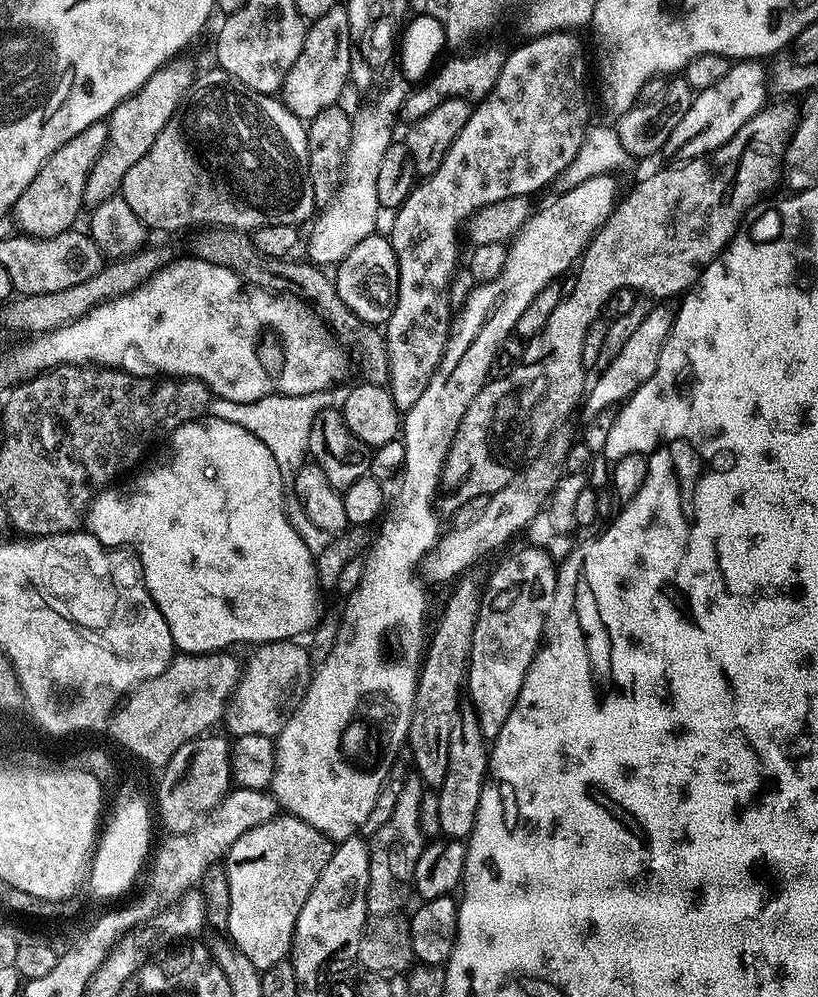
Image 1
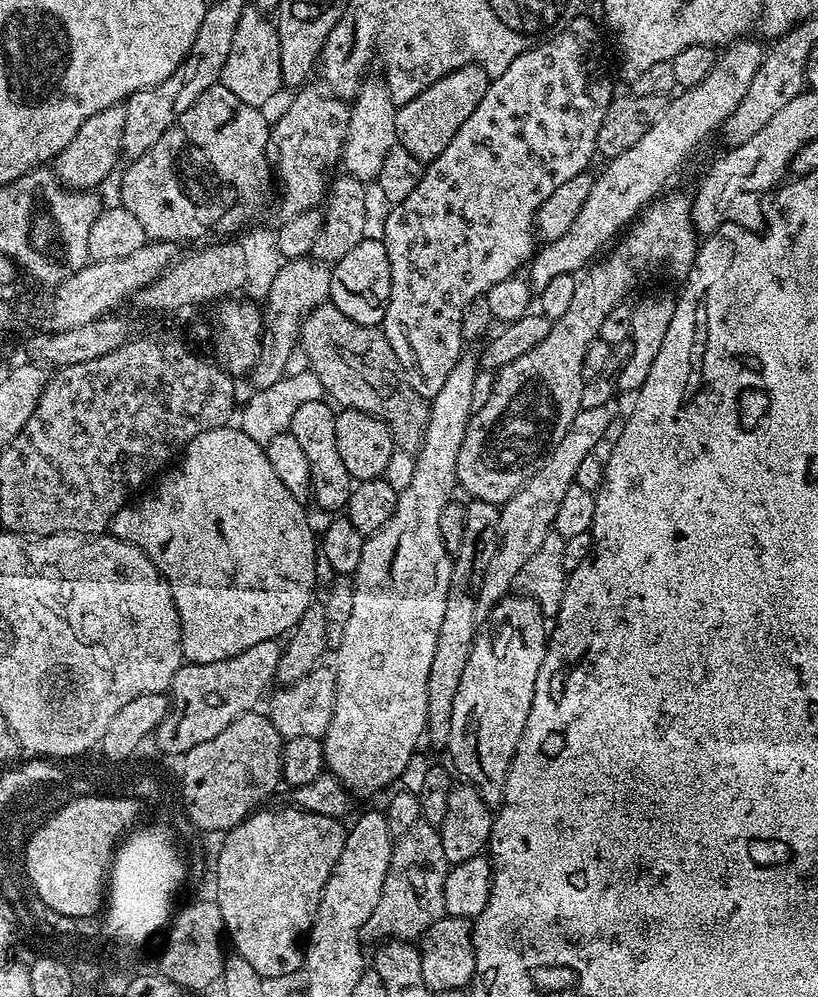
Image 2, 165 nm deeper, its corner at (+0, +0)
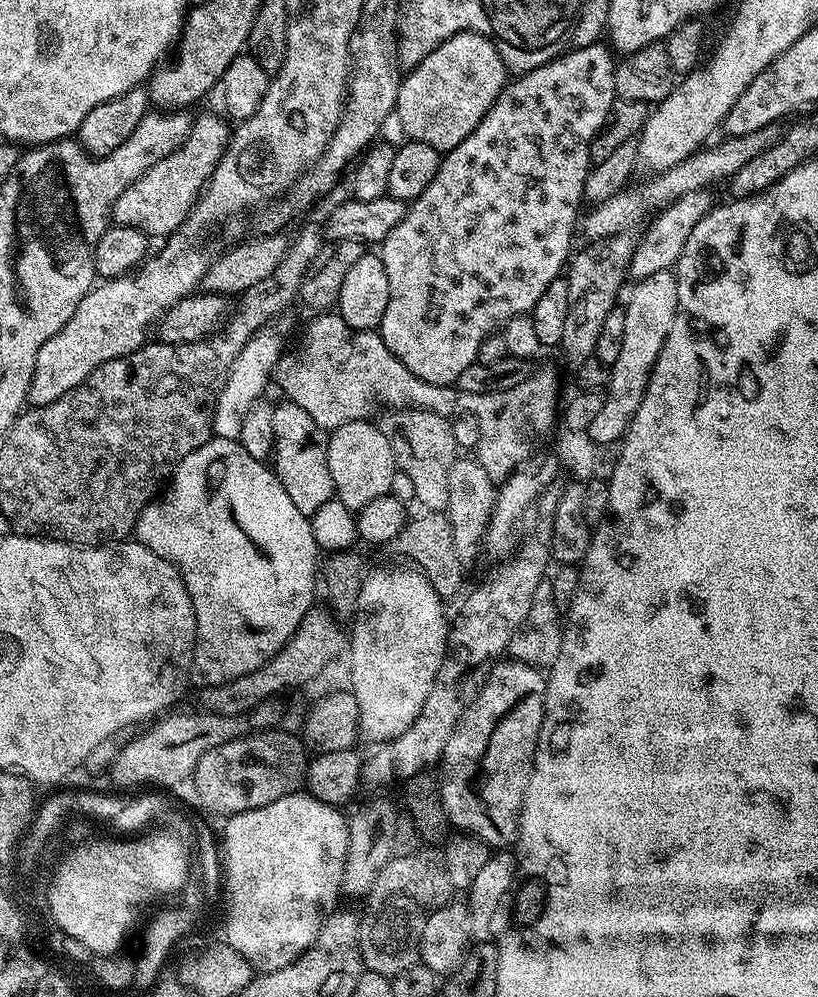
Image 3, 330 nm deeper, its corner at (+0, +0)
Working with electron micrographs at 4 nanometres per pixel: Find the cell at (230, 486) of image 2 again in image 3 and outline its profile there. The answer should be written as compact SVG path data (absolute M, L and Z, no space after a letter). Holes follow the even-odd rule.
M213 438L207 440L202 446L198 446L198 450L186 454L186 458L182 458L182 462L172 473L170 483L163 489L162 495L153 499L151 504L147 504L141 510L140 517L136 519L134 536L137 541L146 545L150 550L154 550L154 554L175 564L176 569L180 571L180 576L184 579L184 585L192 599L196 619L196 649L192 651L192 668L195 679L197 676L204 686L229 684L232 680L258 670L270 657L280 653L288 639L299 630L304 615L314 606L314 584L318 575L318 558L316 560L318 549L312 533L312 521L302 514L302 510L298 510L298 506L294 506L294 502L290 502L290 494L282 490L282 482L278 482L275 471L265 461L250 458L250 454L246 454L239 440Z

